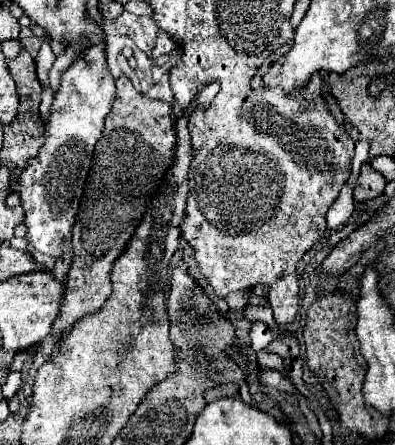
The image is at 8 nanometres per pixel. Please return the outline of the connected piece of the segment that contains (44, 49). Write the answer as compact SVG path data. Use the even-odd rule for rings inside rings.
M43 37L43 45L41 45L41 51L39 51L39 57L37 57L37 77L41 81L43 87L49 87L49 81L47 81L47 73L51 69L55 61L55 55L51 53L51 47L49 47L49 41Z

